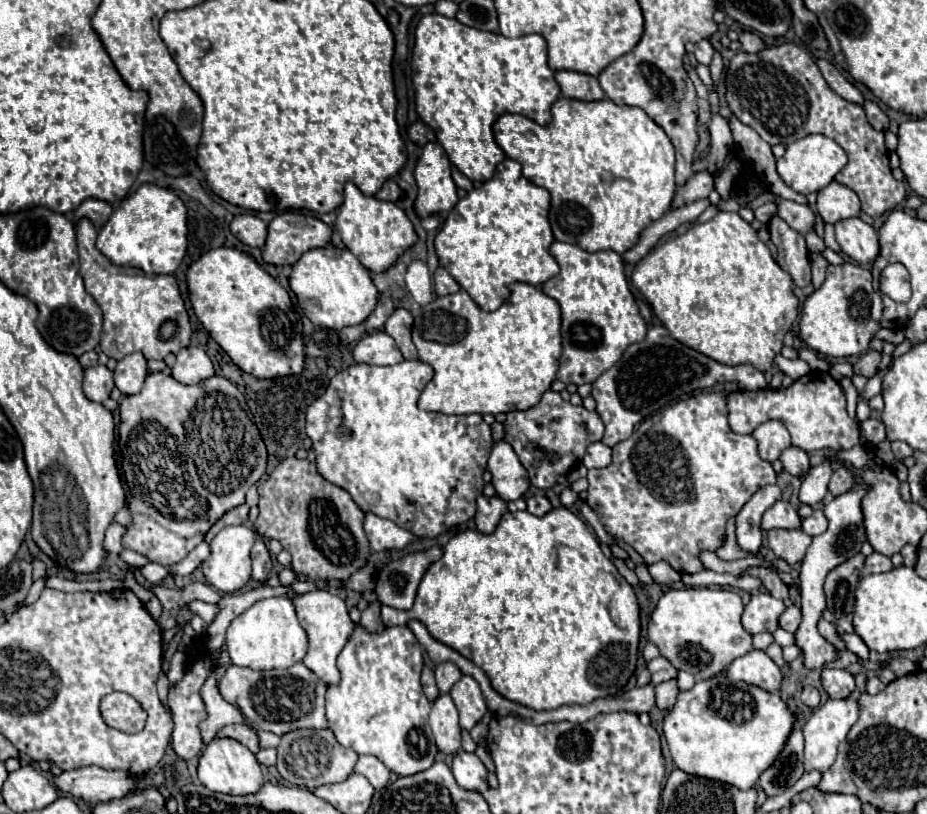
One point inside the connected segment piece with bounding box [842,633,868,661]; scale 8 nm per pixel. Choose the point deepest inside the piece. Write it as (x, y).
(853, 642)

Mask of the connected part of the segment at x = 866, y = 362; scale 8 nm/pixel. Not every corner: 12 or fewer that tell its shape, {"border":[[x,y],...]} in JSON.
{"border":[[866,351],[854,363],[854,373],[872,377],[880,365],[880,351]]}

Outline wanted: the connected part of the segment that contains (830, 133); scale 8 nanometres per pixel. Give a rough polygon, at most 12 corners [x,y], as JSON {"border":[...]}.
{"border":[[794,43],[738,51],[726,101],[768,145],[812,133],[872,219],[906,199],[884,133]]}

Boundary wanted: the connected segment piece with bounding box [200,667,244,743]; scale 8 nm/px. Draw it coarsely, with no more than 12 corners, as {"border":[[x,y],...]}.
{"border":[[216,667],[202,685],[206,719],[200,723],[204,743],[222,727],[244,723],[216,687]]}

